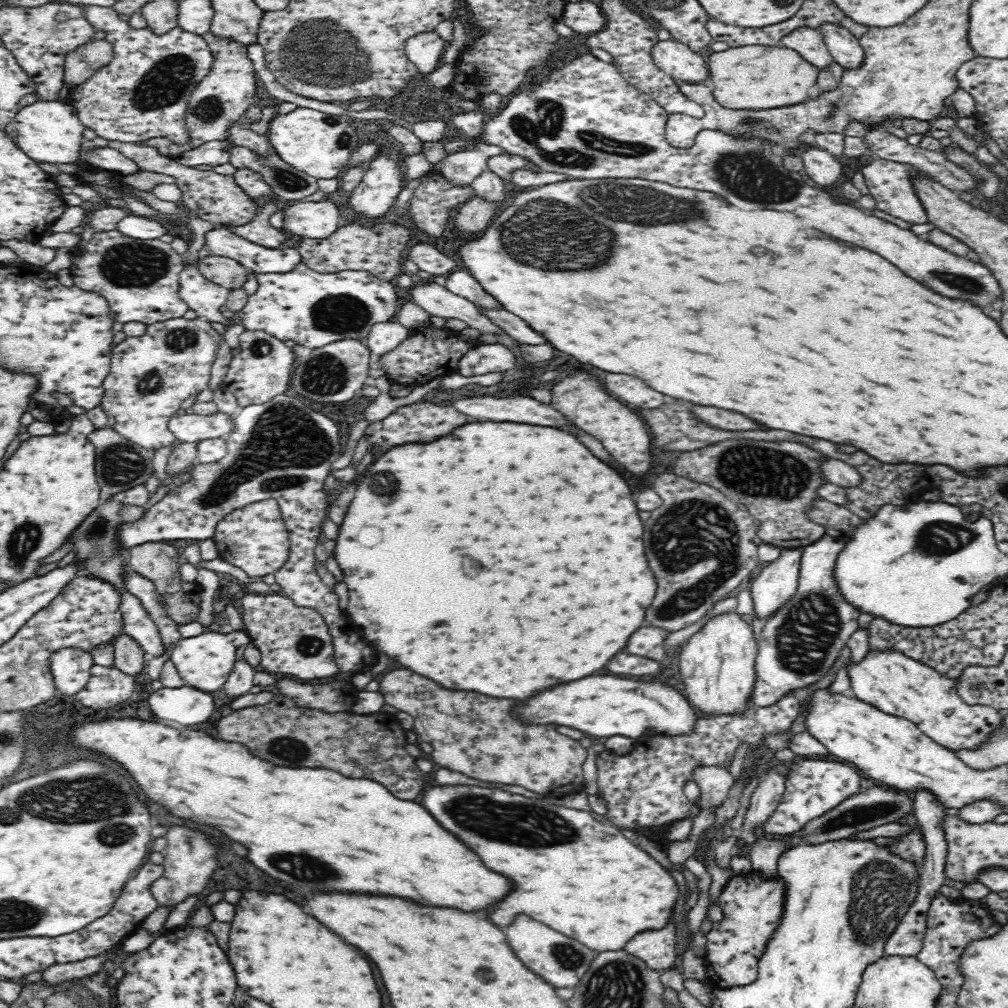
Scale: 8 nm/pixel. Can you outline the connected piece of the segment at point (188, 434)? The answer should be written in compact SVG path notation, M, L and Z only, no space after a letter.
M220 411L208 416L197 414L176 414L168 422L168 429L181 442L196 442L222 438L234 430L234 420Z

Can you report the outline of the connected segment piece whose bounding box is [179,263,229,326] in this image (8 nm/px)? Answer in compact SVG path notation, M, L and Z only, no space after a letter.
M198 264L184 265L179 276L179 295L195 310L197 316L210 322L228 322L222 314L229 290L204 278L198 270Z

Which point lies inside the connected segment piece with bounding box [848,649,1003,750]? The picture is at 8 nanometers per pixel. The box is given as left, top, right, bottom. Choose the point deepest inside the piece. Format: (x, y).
(896, 684)

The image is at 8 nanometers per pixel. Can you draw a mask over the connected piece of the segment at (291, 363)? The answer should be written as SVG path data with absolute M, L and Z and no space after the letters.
M244 330L238 346L232 349L232 362L228 367L223 392L236 396L241 409L250 404L264 404L288 390L296 365L295 358L292 347L286 346L282 340L266 332Z

